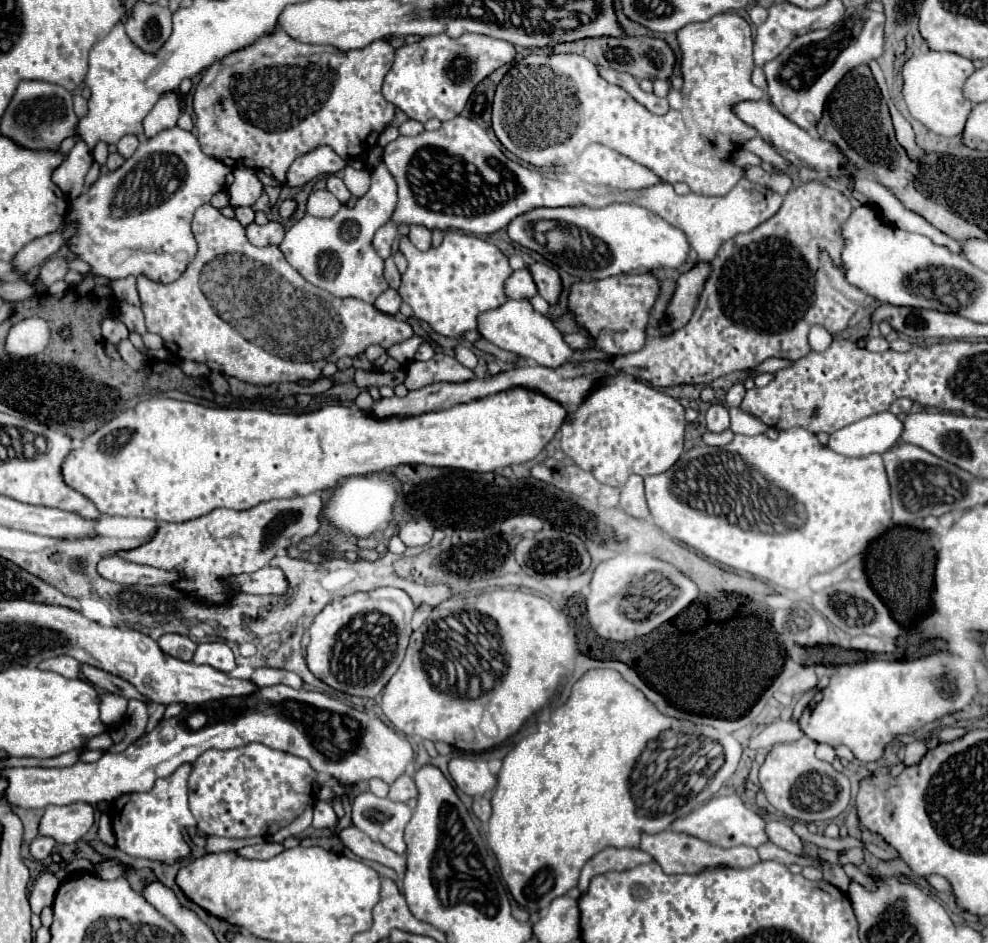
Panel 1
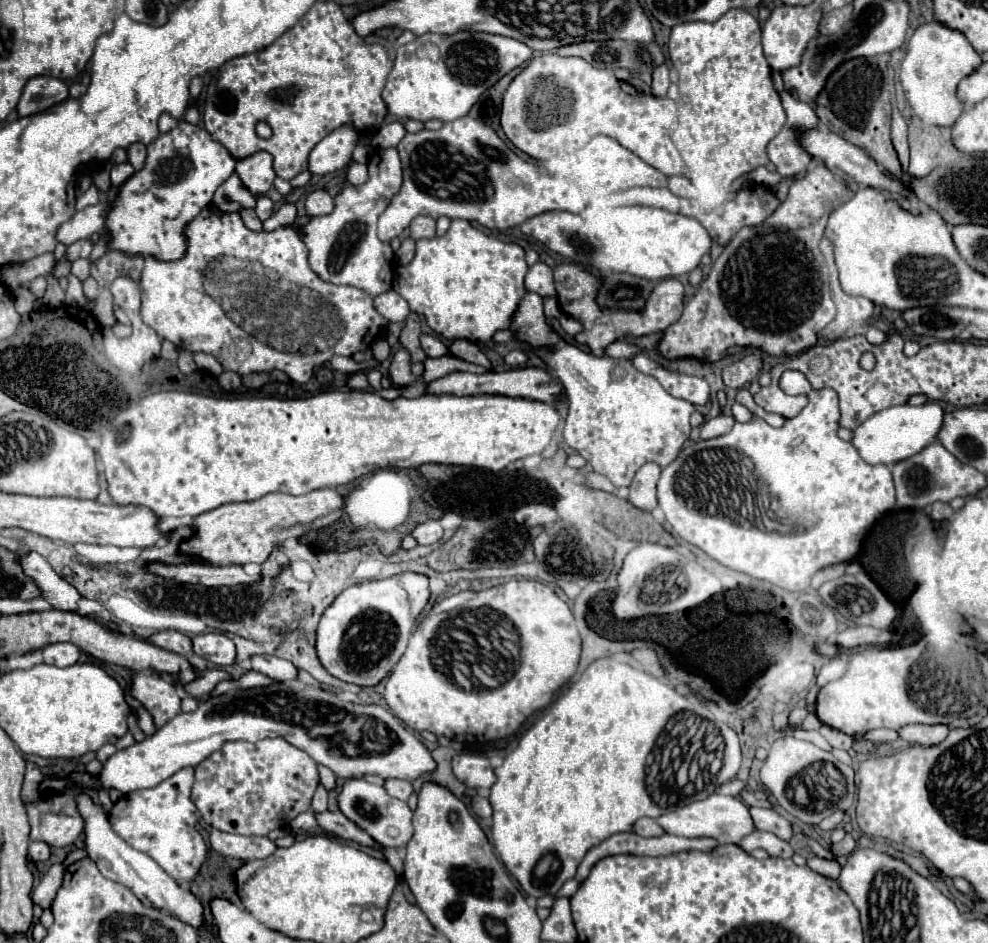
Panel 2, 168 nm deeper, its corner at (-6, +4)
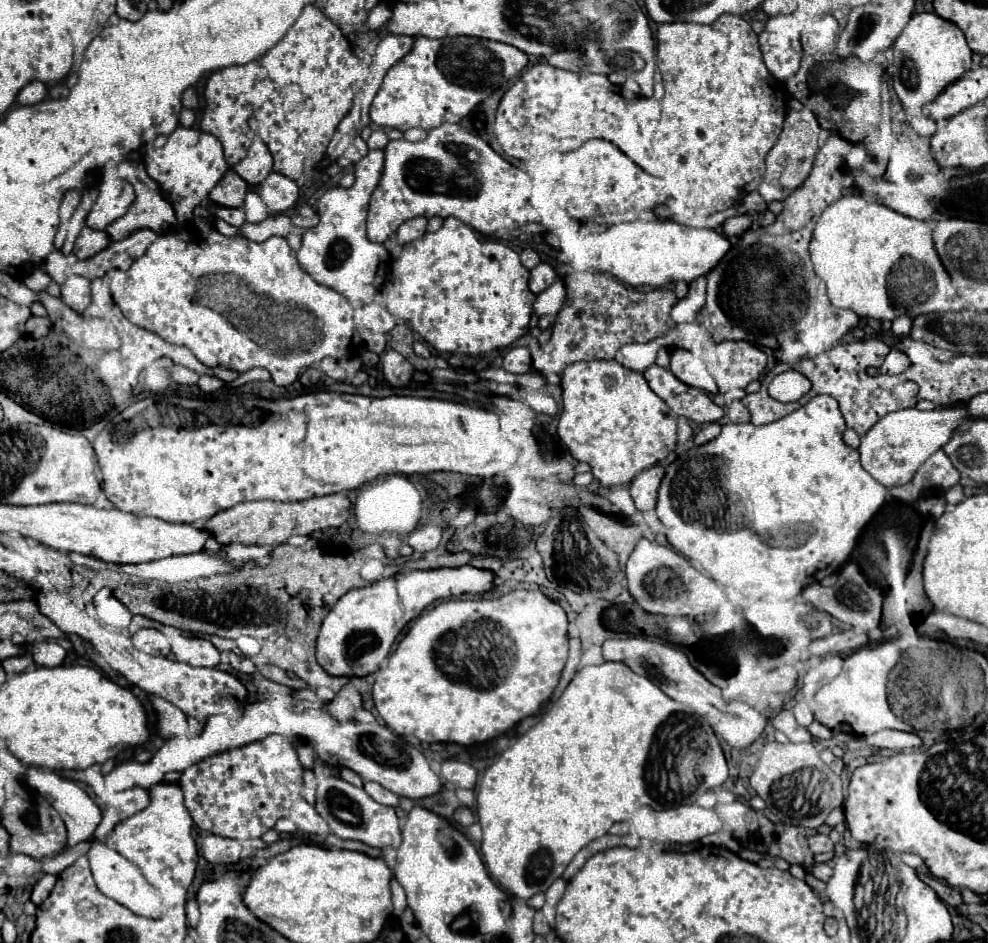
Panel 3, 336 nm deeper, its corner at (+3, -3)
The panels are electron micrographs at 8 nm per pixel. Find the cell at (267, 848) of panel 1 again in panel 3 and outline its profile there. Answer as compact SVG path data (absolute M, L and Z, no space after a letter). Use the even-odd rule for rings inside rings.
M220 835L202 837L200 847L202 847L202 855L210 863L224 863L224 865L238 863L240 849L242 849L236 839L226 839L226 837L220 837Z

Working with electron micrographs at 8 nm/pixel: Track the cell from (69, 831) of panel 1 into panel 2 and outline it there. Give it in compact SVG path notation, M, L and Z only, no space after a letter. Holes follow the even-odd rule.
M49 792L39 802L27 806L31 822L31 840L49 842L49 846L69 846L85 830L85 822L77 810L75 794Z

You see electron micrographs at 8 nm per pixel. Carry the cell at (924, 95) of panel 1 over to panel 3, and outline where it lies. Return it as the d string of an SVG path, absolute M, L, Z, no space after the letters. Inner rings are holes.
M918 13L910 19L906 29L892 45L894 61L890 65L890 75L894 75L894 91L906 111L912 115L910 125L918 135L932 137L938 129L928 117L924 117L922 107L936 99L946 85L960 79L972 63L972 51L966 45L962 31L948 19L938 17L936 13Z

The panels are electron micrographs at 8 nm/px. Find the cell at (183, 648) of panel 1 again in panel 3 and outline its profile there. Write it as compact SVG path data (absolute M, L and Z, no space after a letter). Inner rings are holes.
M138 629L132 635L132 643L136 649L144 651L144 653L168 653L168 639L156 631L156 629ZM162 645L162 651L160 651Z

